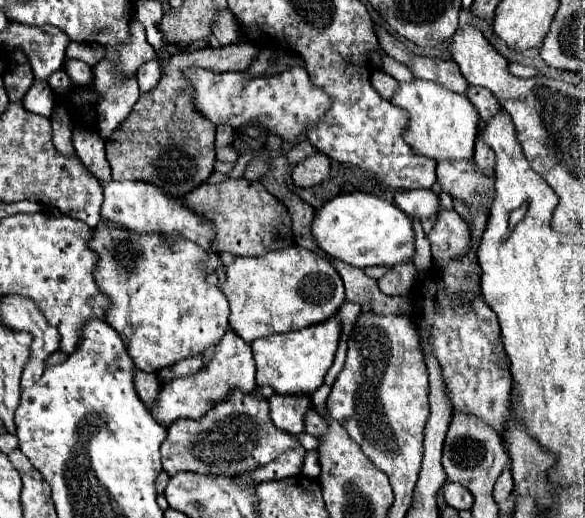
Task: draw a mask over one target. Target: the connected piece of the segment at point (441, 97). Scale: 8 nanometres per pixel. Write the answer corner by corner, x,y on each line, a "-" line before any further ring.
424,79
400,83
392,103
408,111
408,127
404,141
418,153
430,159
472,159
476,137
480,133
480,115
466,95
454,93
444,85

